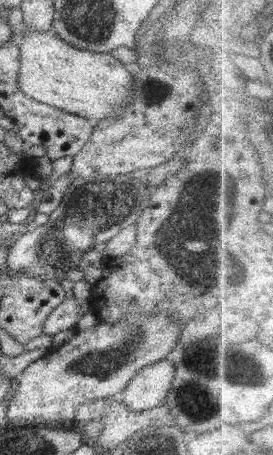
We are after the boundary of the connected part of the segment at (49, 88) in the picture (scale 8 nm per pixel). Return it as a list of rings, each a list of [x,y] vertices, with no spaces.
[[[29,25],[24,26],[26,34],[16,36],[20,46],[18,85],[24,95],[100,123],[102,119],[117,115],[127,105],[133,91],[133,75],[111,53],[76,49],[62,41],[53,29],[40,32]]]

